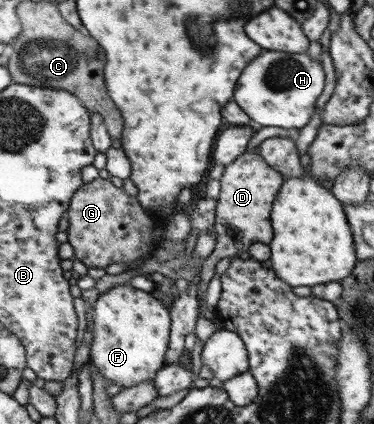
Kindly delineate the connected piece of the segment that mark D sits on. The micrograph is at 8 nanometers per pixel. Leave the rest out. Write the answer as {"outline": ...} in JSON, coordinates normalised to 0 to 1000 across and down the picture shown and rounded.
{"outline":[[[652,361],[620,389],[599,399],[588,458],[578,472],[575,535],[580,571],[575,590],[553,606],[540,634],[540,663],[556,667],[572,649],[572,625],[599,606],[658,604],[679,568],[722,573],[722,493],[749,439],[765,417],[717,392],[690,361]]]}

